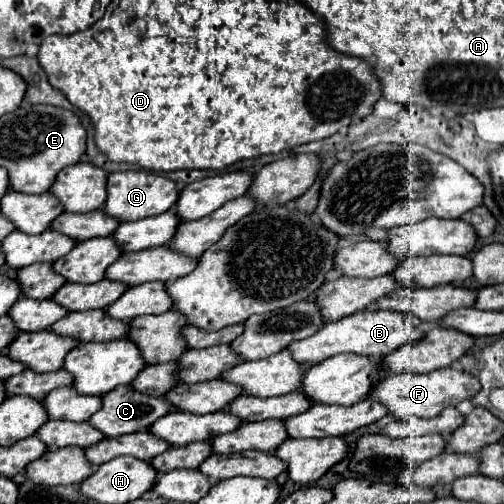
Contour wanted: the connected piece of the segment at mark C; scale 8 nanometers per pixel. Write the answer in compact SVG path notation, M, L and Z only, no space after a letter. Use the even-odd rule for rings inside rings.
M132 386L114 388L112 392L104 394L102 398L104 398L104 406L102 406L100 412L96 412L96 414L90 418L90 424L92 424L94 428L98 428L102 434L106 434L108 438L146 430L146 428L150 428L158 418L162 418L162 416L166 416L168 412L174 410L172 404L168 404L168 400L140 394L140 392L136 392Z

